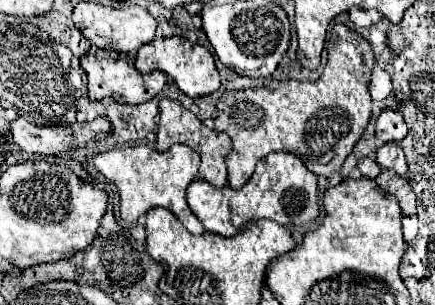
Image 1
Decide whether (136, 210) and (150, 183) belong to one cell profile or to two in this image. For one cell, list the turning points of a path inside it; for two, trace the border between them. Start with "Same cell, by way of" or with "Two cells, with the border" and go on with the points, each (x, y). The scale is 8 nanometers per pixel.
Same cell, by way of (136, 195)

